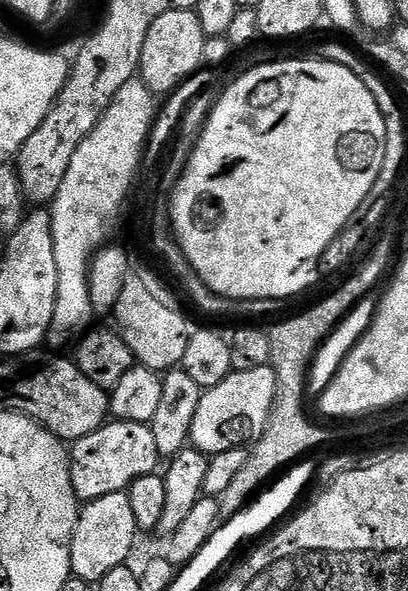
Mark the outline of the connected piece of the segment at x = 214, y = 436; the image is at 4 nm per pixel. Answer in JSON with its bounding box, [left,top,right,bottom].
[189,367,277,458]

